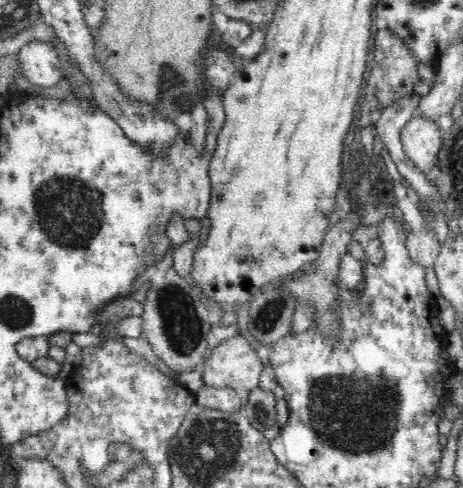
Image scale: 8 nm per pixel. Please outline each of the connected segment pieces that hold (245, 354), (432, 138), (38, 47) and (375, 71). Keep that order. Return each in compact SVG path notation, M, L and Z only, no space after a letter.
M242 335L221 342L208 353L203 364L203 386L248 391L258 388L264 368L259 353Z
M412 117L401 132L401 142L407 158L424 173L436 165L443 141L440 127L434 119Z
M30 42L18 51L22 68L21 77L26 78L30 83L36 83L40 87L53 87L61 80L61 62L59 53L55 46L44 42Z
M382 25L379 26L380 32L376 34L376 42L374 42L374 66L372 66L372 71L370 72L370 78L365 83L366 91L369 91L377 97L377 100L384 106L390 106L394 104L397 100L400 100L403 96L412 95L414 93L414 85L416 82L420 81L418 74L419 63L413 56L411 49L405 46L405 43L394 36L390 30L382 30Z

